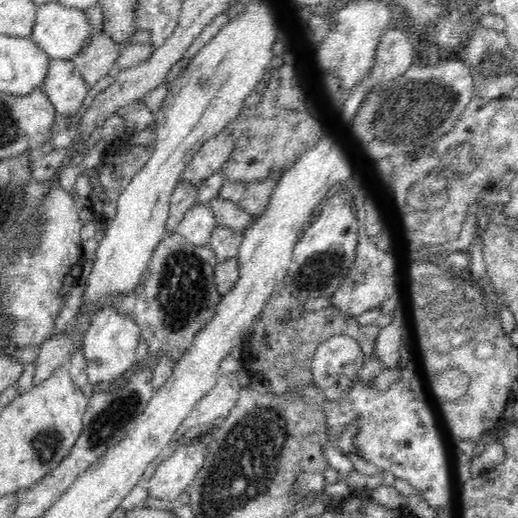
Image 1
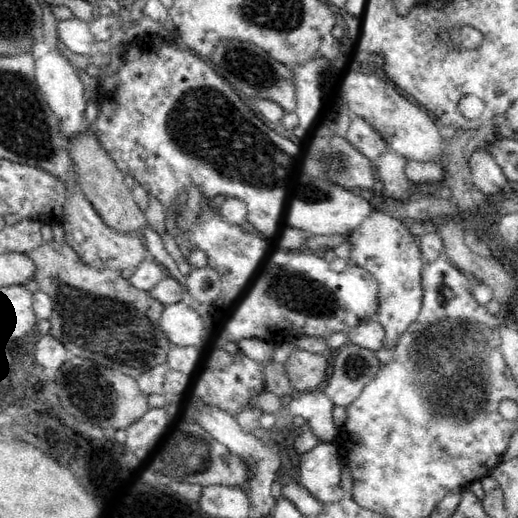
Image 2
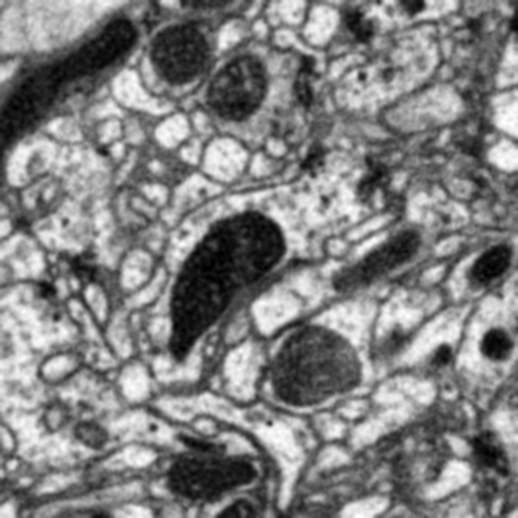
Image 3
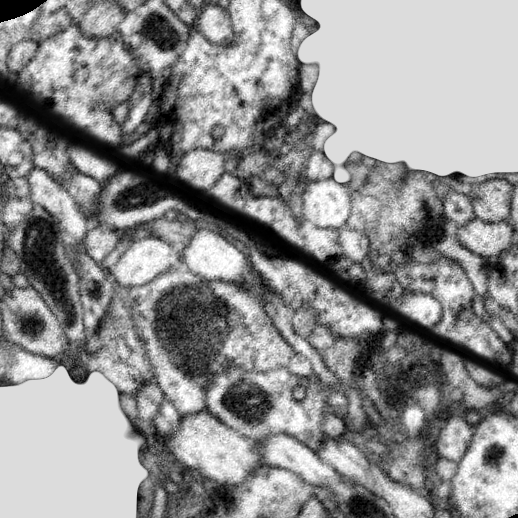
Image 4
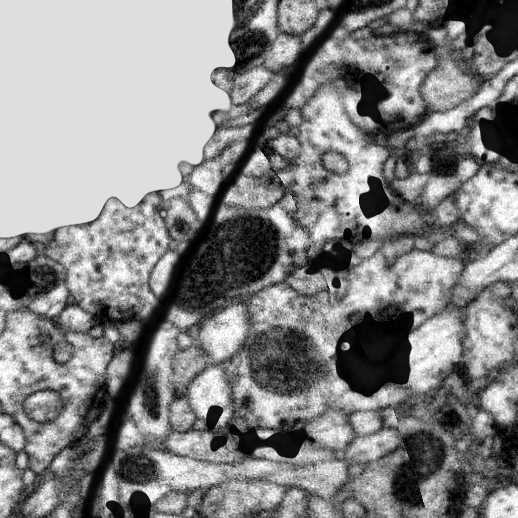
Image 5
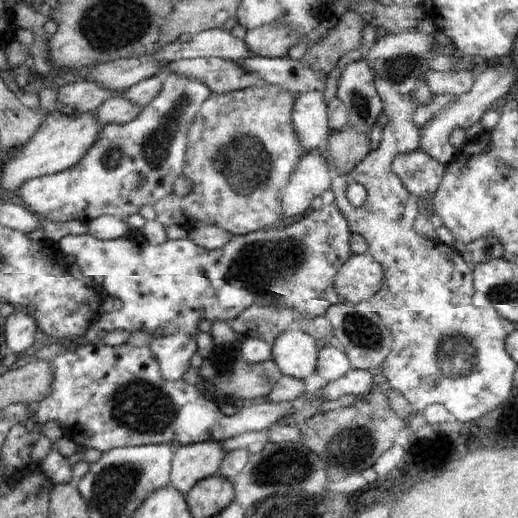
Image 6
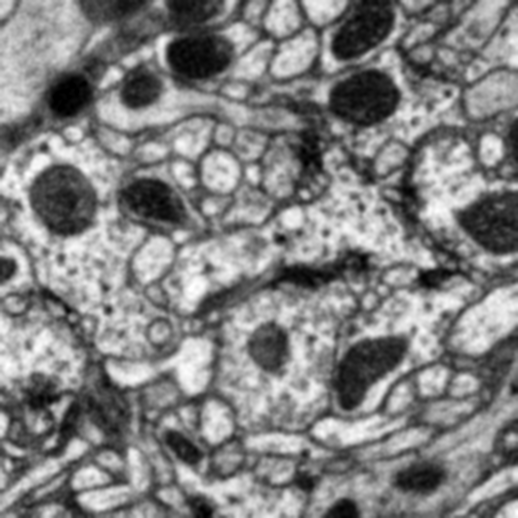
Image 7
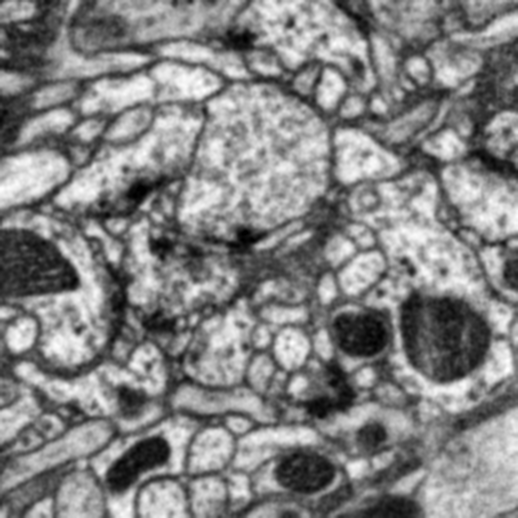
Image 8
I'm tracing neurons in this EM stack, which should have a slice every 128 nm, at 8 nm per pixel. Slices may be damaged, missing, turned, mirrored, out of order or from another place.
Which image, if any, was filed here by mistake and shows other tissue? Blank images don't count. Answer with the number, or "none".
1

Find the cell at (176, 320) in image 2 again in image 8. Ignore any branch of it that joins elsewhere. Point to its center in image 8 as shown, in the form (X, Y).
(290, 347)

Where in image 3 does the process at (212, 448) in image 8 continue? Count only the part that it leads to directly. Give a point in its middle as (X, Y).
(324, 21)

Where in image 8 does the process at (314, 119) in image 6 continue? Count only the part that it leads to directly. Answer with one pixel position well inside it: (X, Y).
(331, 87)

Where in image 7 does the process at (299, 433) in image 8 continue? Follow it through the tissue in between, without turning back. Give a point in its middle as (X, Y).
(253, 65)

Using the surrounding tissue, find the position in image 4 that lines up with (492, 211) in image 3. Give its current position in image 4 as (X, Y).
(399, 446)

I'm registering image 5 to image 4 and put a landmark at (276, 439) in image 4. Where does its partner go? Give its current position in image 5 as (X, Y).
(423, 307)

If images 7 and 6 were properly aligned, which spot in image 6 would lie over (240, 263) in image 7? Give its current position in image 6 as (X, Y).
(268, 258)

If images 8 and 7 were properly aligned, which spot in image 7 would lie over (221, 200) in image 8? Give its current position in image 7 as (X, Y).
(305, 312)

